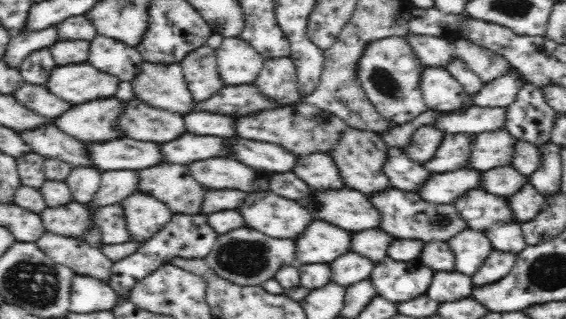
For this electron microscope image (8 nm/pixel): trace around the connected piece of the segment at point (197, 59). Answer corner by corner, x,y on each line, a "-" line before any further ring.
208,45
188,53
178,64
195,101
205,101
223,87
217,67
216,49

